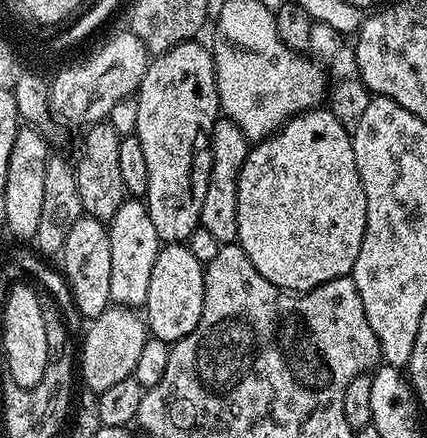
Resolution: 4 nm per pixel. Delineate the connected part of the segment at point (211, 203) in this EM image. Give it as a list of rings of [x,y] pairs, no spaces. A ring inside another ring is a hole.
[[[220,116],[212,126],[210,149],[212,151],[210,184],[206,184],[200,229],[212,233],[214,240],[222,244],[232,244],[238,239],[238,176],[242,172],[242,164],[248,155],[250,143],[242,128],[238,128],[238,124]]]

